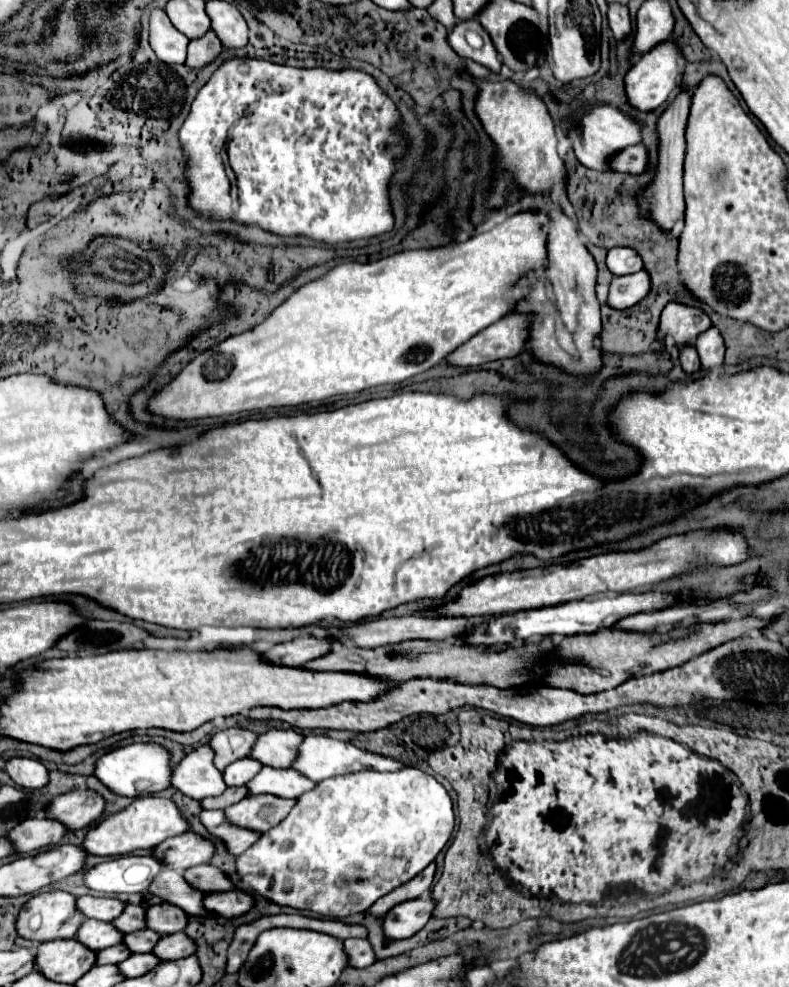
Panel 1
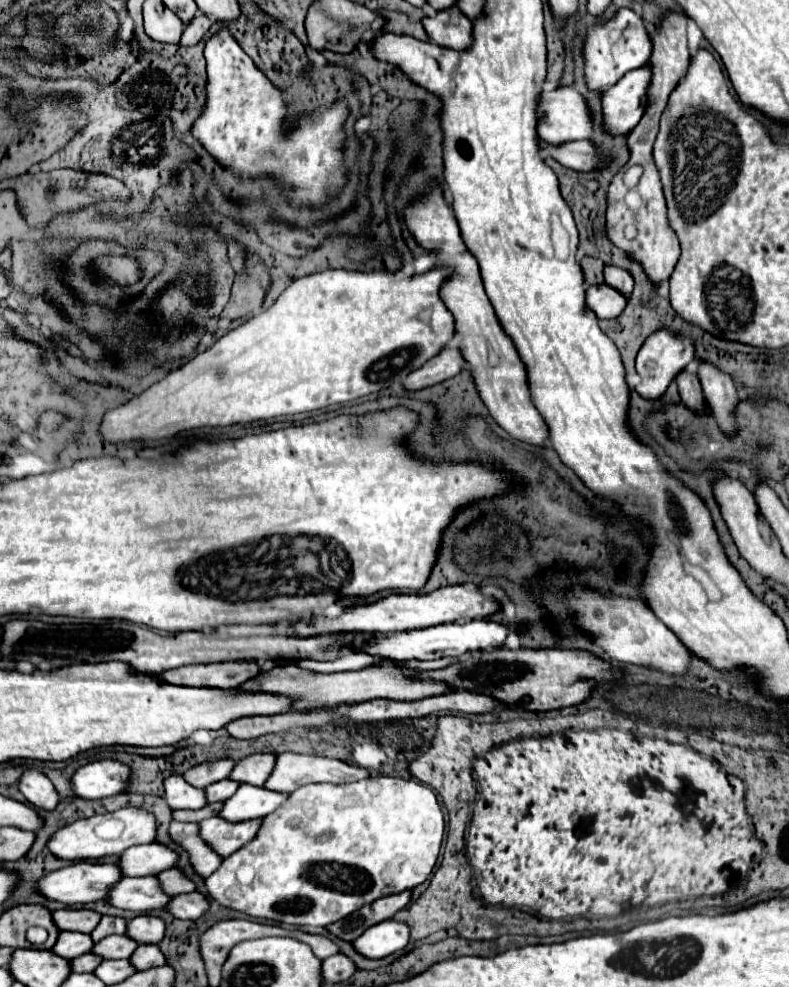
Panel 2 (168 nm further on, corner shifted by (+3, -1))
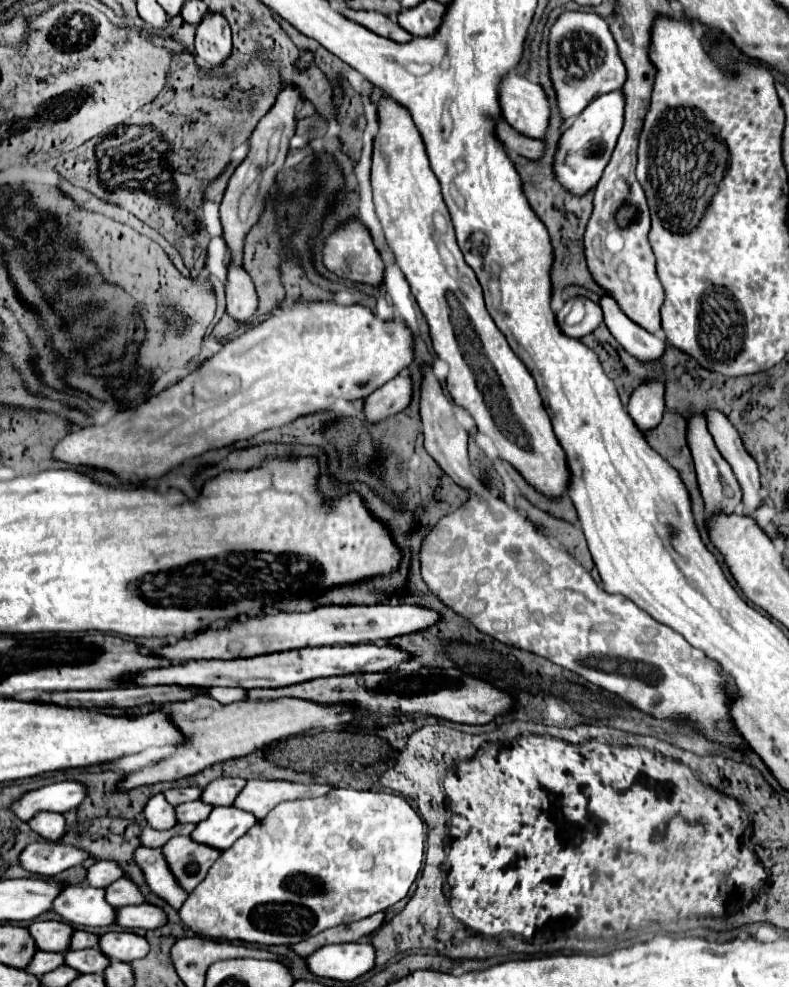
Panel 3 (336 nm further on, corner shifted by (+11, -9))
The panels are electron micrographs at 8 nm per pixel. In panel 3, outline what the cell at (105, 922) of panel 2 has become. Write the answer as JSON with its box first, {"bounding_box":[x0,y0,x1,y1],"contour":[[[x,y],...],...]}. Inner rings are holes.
{"bounding_box":[70,931,98,949],"contour":[[[76,931],[72,941],[70,941],[70,949],[88,949],[88,947],[96,947],[98,945],[98,935],[96,933],[88,933],[88,931]]]}

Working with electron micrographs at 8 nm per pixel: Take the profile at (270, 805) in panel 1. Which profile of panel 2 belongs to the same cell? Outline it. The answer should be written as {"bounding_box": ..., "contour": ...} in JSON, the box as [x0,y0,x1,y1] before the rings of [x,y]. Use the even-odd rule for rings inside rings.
{"bounding_box":[198,817,262,859],"contour":[[[210,817],[198,823],[202,841],[222,859],[232,855],[234,849],[240,849],[256,835],[262,819],[254,823],[222,823],[218,817]]]}

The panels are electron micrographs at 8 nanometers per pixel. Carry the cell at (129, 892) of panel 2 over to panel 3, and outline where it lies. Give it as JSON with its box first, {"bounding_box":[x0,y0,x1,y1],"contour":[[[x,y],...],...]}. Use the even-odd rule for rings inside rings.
{"bounding_box":[54,885,114,925],"contour":[[[90,885],[66,887],[54,901],[54,911],[76,925],[114,925],[114,907],[106,903],[106,891]]]}

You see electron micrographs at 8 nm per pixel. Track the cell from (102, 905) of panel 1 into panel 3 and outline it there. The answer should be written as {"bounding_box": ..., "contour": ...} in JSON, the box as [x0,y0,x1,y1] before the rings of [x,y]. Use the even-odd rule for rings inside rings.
{"bounding_box":[30,921,74,951],"contour":[[[34,921],[30,927],[32,937],[42,951],[66,951],[70,949],[70,939],[74,927],[64,921]]]}

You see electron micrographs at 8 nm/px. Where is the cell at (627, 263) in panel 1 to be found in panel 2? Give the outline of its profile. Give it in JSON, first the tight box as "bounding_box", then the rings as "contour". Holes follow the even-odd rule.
{"bounding_box":[604,267,634,299],"contour":[[[606,267],[604,269],[604,279],[606,279],[606,285],[610,285],[620,295],[630,299],[630,293],[632,293],[632,287],[634,287],[634,279],[628,275],[628,271],[622,271],[618,267]]]}

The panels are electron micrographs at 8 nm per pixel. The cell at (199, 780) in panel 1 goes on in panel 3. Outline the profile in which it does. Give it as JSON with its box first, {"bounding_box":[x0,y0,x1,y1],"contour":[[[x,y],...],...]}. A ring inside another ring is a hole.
{"bounding_box":[144,793,178,829],"contour":[[[162,793],[154,795],[148,801],[148,805],[144,807],[144,815],[154,829],[170,829],[178,823],[174,819],[174,807],[170,803],[166,803],[166,797]]]}

